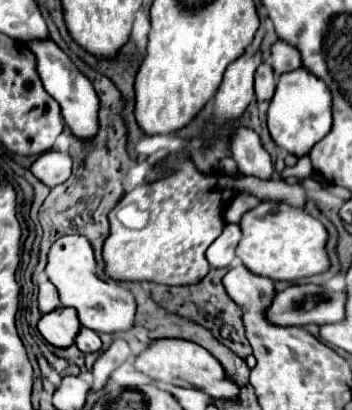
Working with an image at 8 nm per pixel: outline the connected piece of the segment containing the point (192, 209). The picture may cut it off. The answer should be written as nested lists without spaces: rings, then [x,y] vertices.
[[[175,162],[175,174],[171,174],[171,178],[159,178],[159,182],[139,184],[135,190],[127,192],[119,200],[119,204],[109,212],[111,234],[103,246],[105,272],[113,280],[151,280],[151,282],[169,284],[169,286],[197,284],[209,272],[205,250],[221,234],[225,226],[223,210],[239,194],[253,194],[259,200],[285,202],[295,208],[305,208],[307,204],[307,194],[299,184],[291,186],[285,180],[277,180],[277,178],[259,180],[255,176],[245,176],[245,174],[235,174],[235,176],[203,174],[195,168],[193,162]]]

